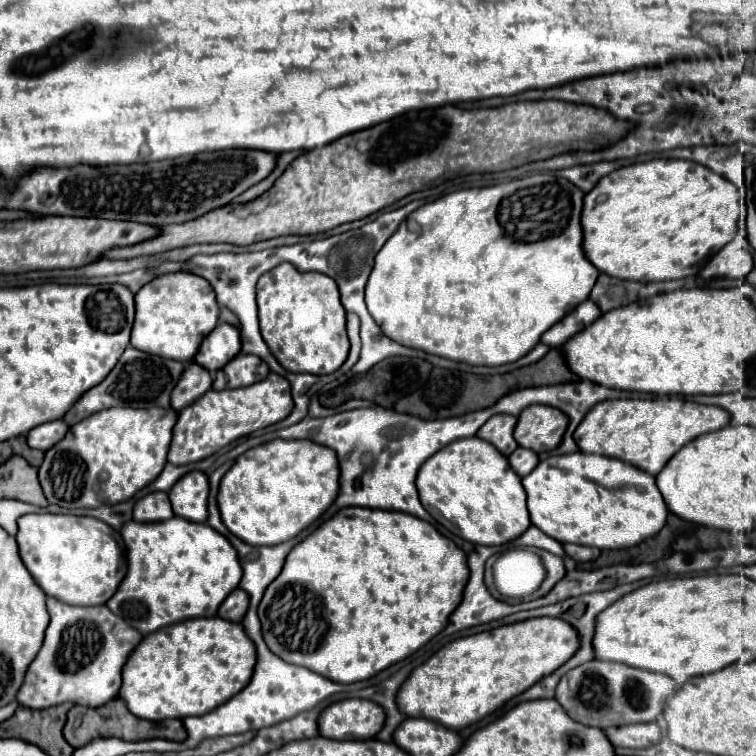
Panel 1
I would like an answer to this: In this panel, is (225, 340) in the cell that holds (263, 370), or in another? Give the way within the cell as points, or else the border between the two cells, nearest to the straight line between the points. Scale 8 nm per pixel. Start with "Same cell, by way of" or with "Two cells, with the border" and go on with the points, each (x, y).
Two cells, with the border (213, 375), (242, 352)

